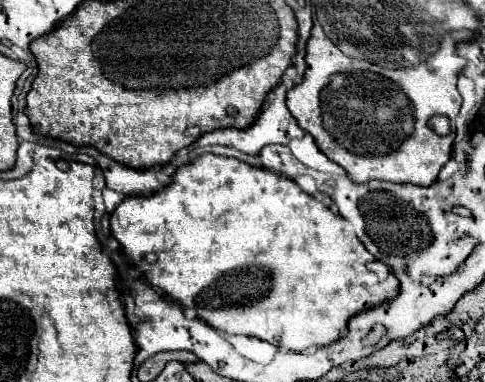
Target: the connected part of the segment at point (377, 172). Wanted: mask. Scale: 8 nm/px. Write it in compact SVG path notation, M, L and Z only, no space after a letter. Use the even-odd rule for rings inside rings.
M314 20L308 38L308 68L302 84L288 92L288 110L300 128L314 136L320 150L348 172L350 180L364 184L378 178L430 186L450 160L456 134L452 130L448 136L438 136L428 128L428 120L434 114L444 114L454 122L462 104L456 80L466 60L458 58L456 44L438 44L438 52L414 68L374 74L360 70L356 60L346 56Z

